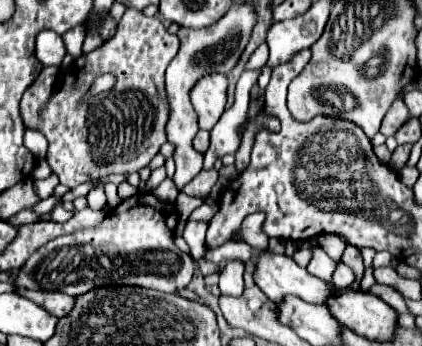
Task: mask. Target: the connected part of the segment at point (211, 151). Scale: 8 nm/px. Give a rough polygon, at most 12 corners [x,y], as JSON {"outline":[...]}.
{"outline":[[263,68],[245,70],[233,106],[211,130],[203,170],[237,154],[247,122],[249,92]]}

